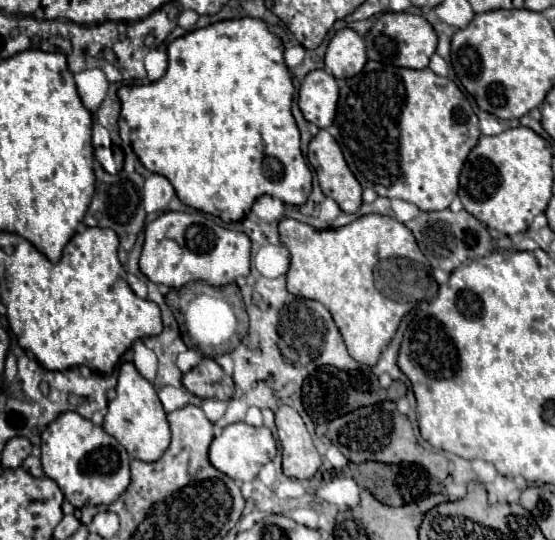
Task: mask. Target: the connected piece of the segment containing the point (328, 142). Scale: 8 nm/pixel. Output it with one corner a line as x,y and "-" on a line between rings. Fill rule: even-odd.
320,129
310,141
308,161
316,169
324,195
334,199
344,213
356,213
362,205
362,187
348,169
338,143
326,129

